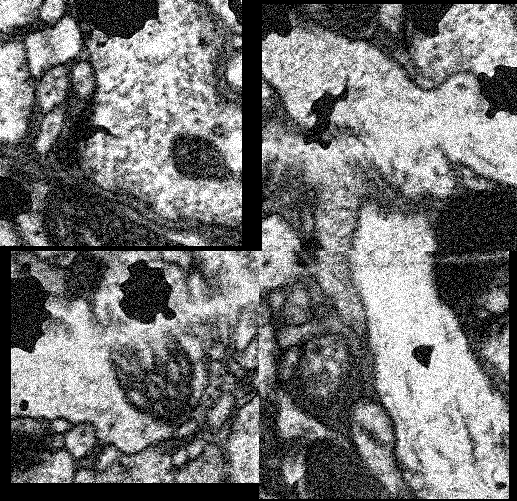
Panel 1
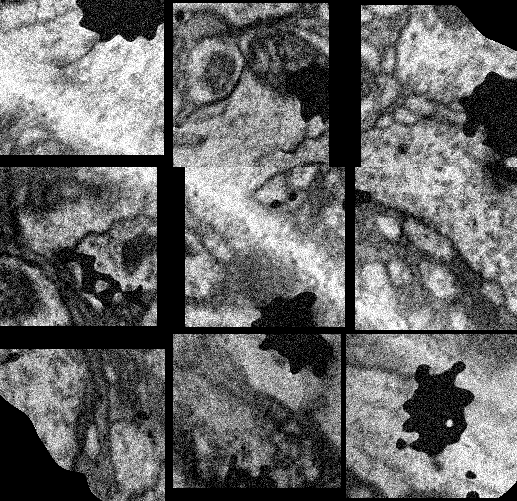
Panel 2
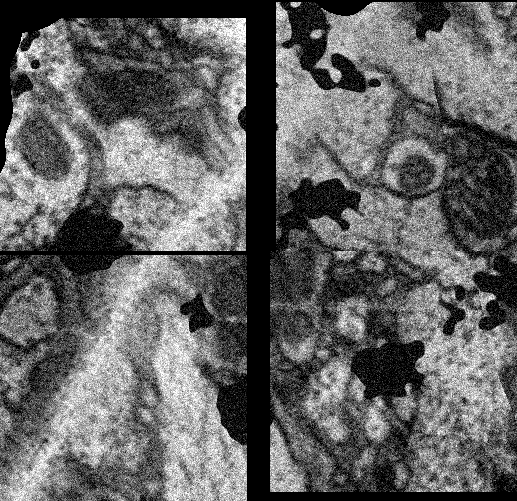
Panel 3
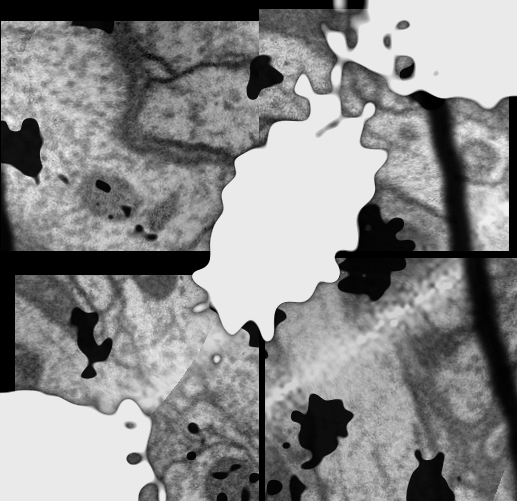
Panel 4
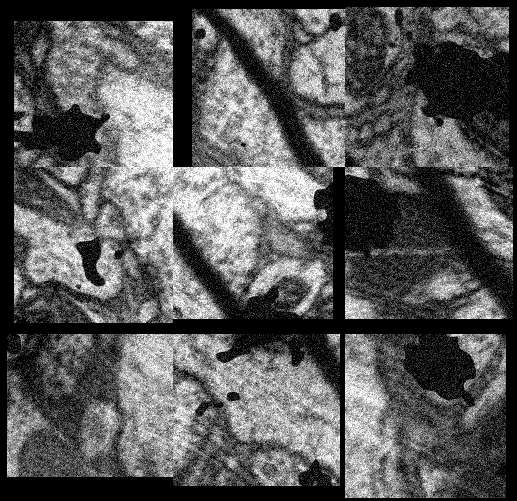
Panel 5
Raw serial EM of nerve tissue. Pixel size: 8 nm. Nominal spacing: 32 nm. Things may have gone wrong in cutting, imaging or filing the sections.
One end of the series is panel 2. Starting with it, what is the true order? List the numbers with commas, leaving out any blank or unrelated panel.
2, 3, 4, 5, 1

